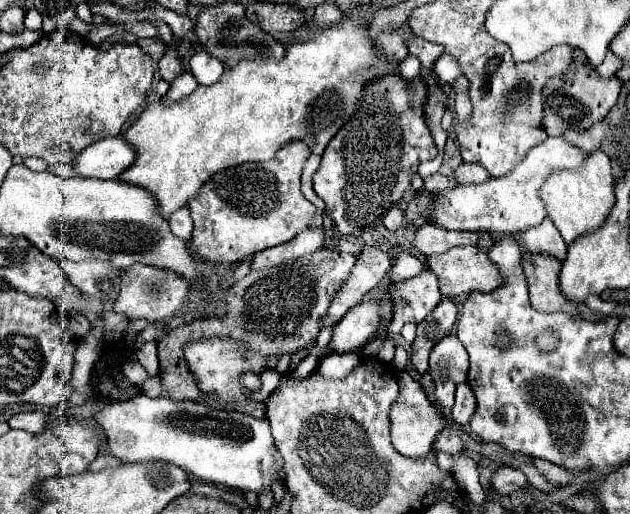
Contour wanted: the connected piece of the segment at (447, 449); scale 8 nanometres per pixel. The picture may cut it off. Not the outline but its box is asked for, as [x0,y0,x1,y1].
[434,429,464,453]

